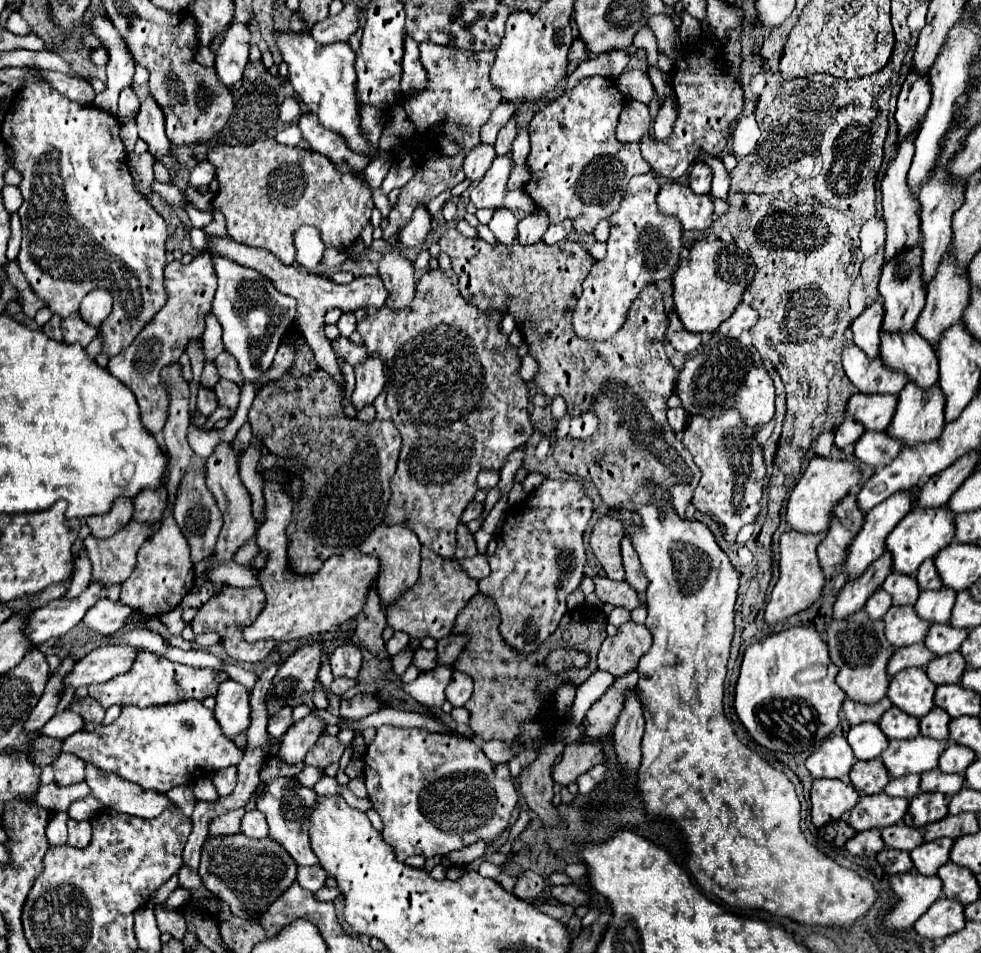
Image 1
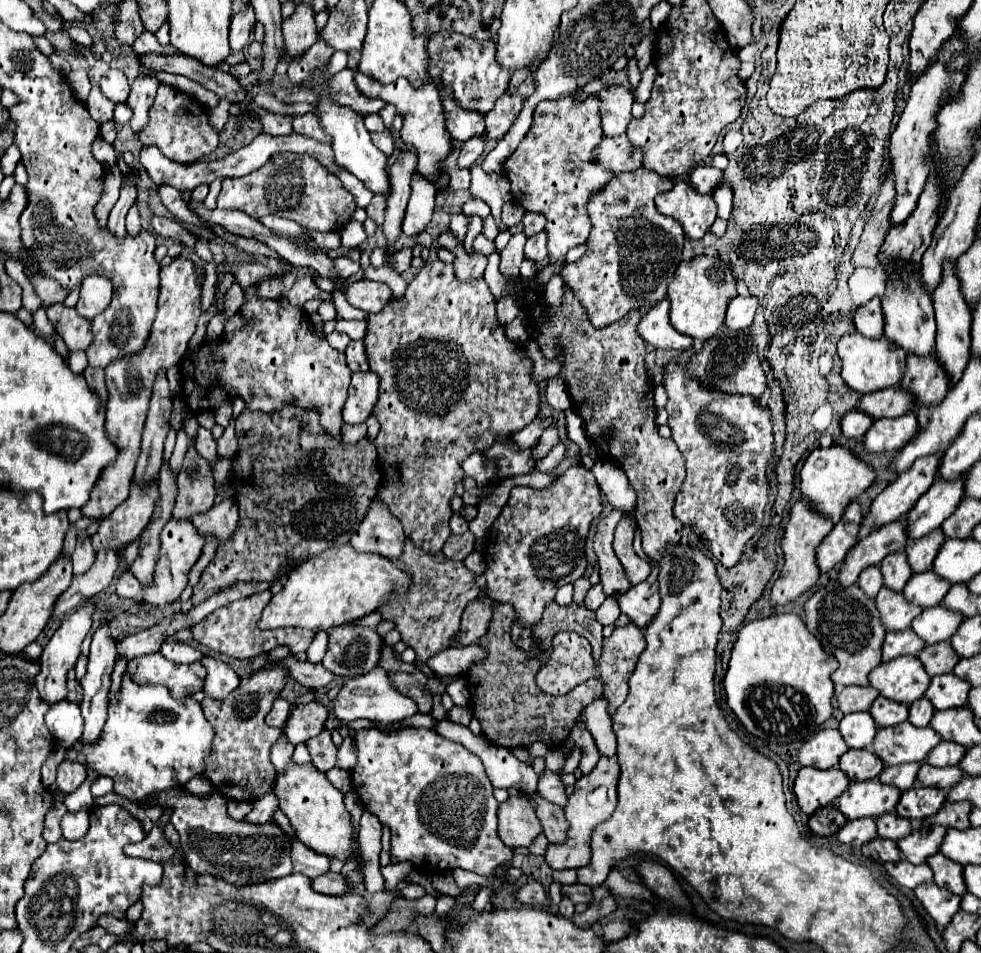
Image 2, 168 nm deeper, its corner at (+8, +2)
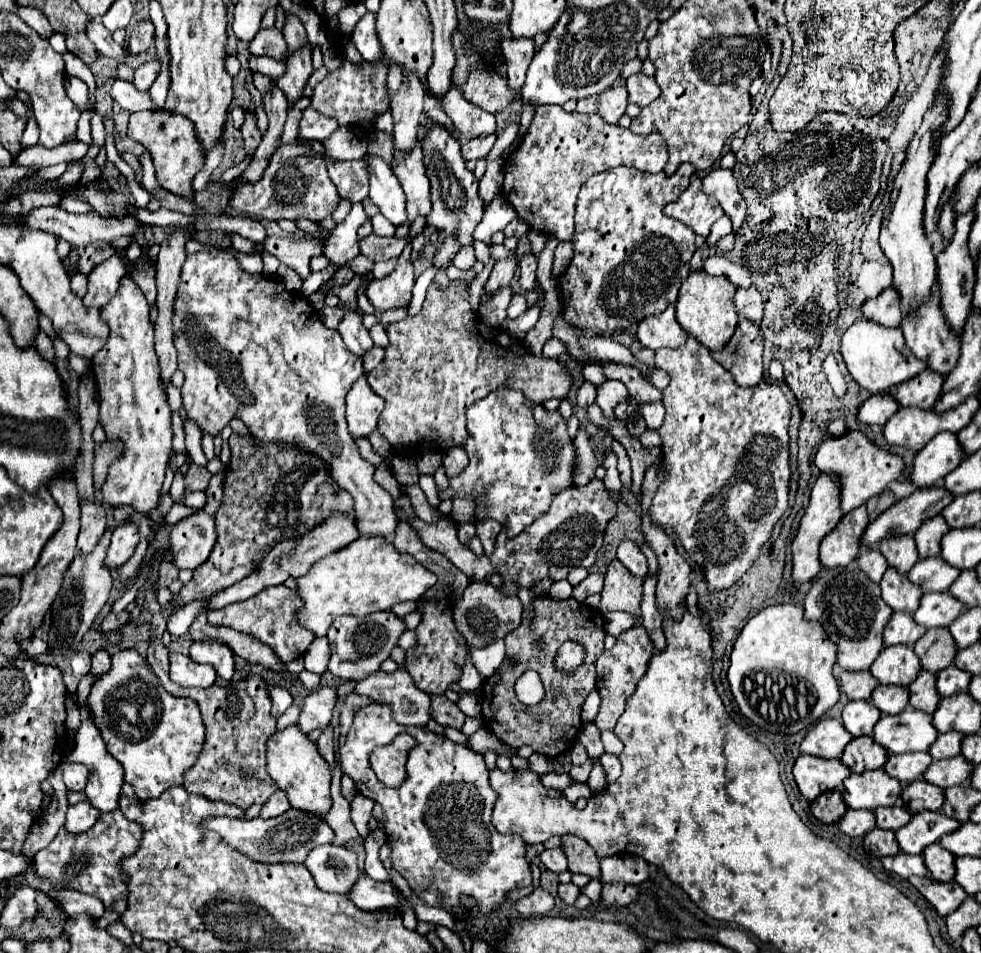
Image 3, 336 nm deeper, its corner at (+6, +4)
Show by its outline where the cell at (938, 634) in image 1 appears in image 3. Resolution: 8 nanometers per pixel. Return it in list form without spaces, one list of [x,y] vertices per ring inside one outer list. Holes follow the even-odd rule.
[[[928,592],[922,596],[918,610],[914,612],[914,620],[926,628],[950,626],[964,610],[964,604],[950,596],[950,592]]]

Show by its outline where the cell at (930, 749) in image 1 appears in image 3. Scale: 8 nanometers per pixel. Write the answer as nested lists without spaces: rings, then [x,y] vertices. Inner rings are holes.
[[[904,708],[898,714],[882,714],[874,726],[874,740],[890,754],[926,752],[938,738],[932,716],[916,708]]]

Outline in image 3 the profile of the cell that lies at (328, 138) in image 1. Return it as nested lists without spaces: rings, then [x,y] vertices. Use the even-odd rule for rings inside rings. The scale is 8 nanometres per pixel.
[[[306,108],[302,122],[300,122],[300,138],[302,140],[326,140],[334,130],[338,128],[338,122],[334,118],[322,116],[314,108]]]

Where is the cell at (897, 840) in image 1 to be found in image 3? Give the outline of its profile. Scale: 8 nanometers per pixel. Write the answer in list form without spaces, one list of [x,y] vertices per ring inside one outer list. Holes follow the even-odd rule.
[[[890,806],[890,808],[876,808],[874,810],[876,820],[878,820],[878,828],[882,830],[898,830],[902,826],[906,826],[912,818],[910,812],[906,812],[906,808],[902,806]]]

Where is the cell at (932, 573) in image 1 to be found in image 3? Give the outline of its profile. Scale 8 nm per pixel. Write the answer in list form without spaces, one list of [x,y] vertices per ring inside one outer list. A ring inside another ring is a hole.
[[[940,514],[924,520],[920,530],[914,534],[916,546],[918,546],[918,558],[938,556],[940,554],[940,540],[948,530],[950,530],[950,526],[946,524],[946,520],[942,520]]]

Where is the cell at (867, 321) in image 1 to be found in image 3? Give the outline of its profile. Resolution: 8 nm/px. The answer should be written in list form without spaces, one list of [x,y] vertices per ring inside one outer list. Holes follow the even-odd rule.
[[[890,286],[876,298],[866,300],[862,304],[862,312],[866,318],[870,318],[882,326],[900,326],[902,306],[898,304],[898,290],[894,286]]]

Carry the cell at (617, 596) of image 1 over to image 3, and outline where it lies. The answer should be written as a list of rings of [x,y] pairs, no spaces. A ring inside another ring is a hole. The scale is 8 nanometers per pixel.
[[[650,576],[644,582],[644,598],[642,598],[642,626],[646,628],[648,636],[652,638],[656,650],[666,646],[664,632],[662,632],[662,618],[656,608],[656,578]]]

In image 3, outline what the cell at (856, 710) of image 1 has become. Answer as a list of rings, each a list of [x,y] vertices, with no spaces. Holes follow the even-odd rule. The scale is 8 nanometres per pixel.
[[[866,670],[866,672],[842,672],[840,682],[844,692],[850,700],[870,700],[872,690],[878,686],[878,680]]]

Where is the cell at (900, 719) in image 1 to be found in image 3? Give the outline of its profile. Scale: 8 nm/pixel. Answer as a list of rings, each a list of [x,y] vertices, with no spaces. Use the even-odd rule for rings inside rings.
[[[880,684],[872,692],[872,704],[882,712],[882,714],[898,714],[902,708],[908,706],[908,688],[894,688]]]

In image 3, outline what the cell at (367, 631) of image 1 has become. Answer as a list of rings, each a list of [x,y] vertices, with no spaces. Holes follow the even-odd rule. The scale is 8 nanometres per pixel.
[[[430,696],[430,698],[432,698],[432,718],[442,726],[462,730],[466,716],[456,708],[456,704],[450,702],[446,696]]]

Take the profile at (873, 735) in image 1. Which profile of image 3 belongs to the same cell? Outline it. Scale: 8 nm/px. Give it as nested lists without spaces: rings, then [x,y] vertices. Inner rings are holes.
[[[850,700],[842,712],[844,726],[848,732],[858,738],[858,736],[872,736],[872,728],[878,722],[880,712],[870,704],[870,700]]]

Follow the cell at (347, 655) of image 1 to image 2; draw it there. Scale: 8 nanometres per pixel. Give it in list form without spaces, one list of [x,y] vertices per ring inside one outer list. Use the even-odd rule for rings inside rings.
[[[338,626],[330,630],[328,650],[322,664],[344,678],[366,674],[378,664],[380,642],[382,638],[372,628]]]

